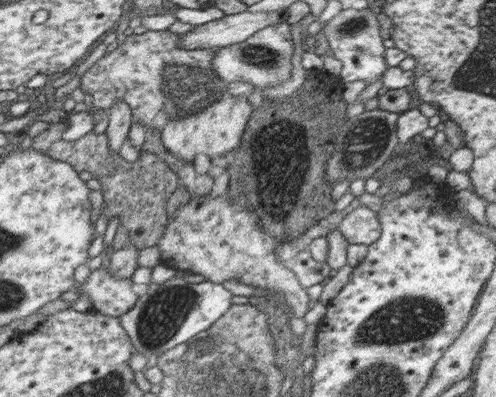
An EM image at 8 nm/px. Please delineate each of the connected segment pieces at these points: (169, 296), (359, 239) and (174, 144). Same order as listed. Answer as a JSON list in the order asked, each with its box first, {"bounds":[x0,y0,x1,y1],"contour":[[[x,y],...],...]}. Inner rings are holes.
[{"bounds":[120,277,233,367],"contour":[[[172,277],[165,282],[149,283],[145,295],[137,297],[134,307],[120,316],[133,348],[148,356],[148,366],[154,367],[161,354],[210,328],[233,306],[232,293],[222,283],[204,281],[190,283],[184,277]],[[158,356],[158,358],[152,358]]]},{"bounds":[337,205,381,245],"contour":[[[361,205],[348,213],[337,229],[349,244],[369,245],[381,235],[381,224],[377,212]]]},{"bounds":[161,92,252,163],"contour":[[[224,92],[220,101],[212,103],[206,109],[185,118],[170,118],[161,130],[161,140],[165,148],[172,152],[178,159],[185,163],[192,163],[199,154],[205,154],[208,159],[216,159],[224,156],[230,150],[240,146],[242,134],[250,116],[252,106],[248,103],[248,97],[232,96]]]}]

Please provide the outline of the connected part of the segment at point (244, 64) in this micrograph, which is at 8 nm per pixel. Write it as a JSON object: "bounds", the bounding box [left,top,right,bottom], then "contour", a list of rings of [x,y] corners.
{"bounds":[212,22,294,89],"contour":[[[285,22],[268,26],[256,32],[256,35],[244,40],[242,43],[228,47],[216,48],[216,55],[212,59],[212,68],[222,81],[248,82],[254,89],[277,87],[284,85],[292,77],[292,56],[294,44],[290,26]]]}

